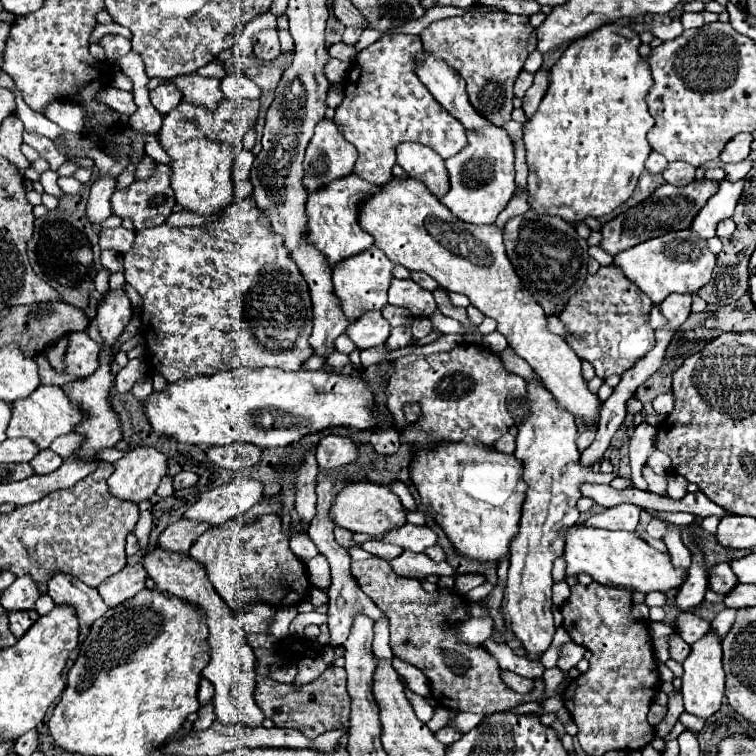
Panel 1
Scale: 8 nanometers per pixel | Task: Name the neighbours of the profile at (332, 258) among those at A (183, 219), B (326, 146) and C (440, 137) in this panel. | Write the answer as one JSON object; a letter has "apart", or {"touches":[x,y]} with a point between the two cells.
{"A":"apart","B":{"touches":[329,184]},"C":{"touches":[365,179]}}

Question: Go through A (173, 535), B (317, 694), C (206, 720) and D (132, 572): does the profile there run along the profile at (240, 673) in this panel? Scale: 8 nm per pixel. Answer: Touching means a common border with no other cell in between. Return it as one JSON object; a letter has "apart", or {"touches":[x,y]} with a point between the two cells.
{"A":{"touches":[170,552]},"B":{"touches":[255,701]},"C":{"touches":[213,711]},"D":{"touches":[144,568]}}

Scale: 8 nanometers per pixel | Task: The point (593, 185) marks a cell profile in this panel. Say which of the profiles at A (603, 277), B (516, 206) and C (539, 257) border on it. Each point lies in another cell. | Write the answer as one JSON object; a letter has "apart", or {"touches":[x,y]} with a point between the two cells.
{"A":"apart","B":{"touches":[528,198]},"C":{"touches":[552,214]}}

